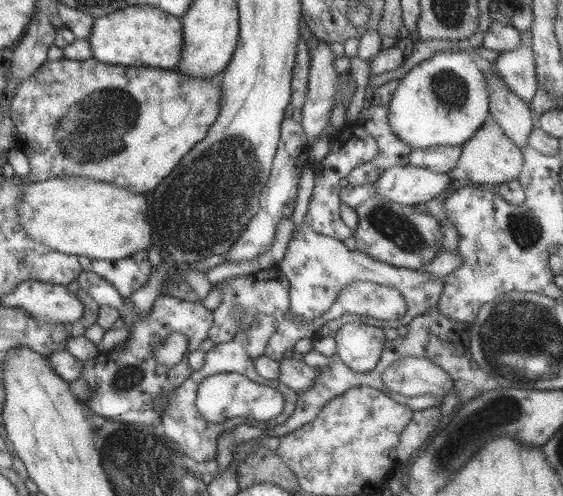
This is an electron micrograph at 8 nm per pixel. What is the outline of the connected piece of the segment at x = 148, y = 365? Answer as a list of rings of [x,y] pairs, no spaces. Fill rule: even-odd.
[[[160,294],[149,314],[144,317],[138,317],[140,313],[136,307],[132,309],[127,304],[119,307],[118,311],[130,331],[126,341],[109,353],[109,361],[112,363],[97,363],[95,359],[85,362],[82,376],[71,382],[69,387],[96,415],[122,423],[137,423],[160,429],[162,421],[157,411],[159,396],[179,387],[192,374],[192,369],[185,359],[172,367],[156,363],[155,349],[164,343],[165,338],[173,331],[179,331],[187,336],[191,351],[199,350],[213,326],[213,313],[209,312],[202,302],[184,301],[168,294]]]

